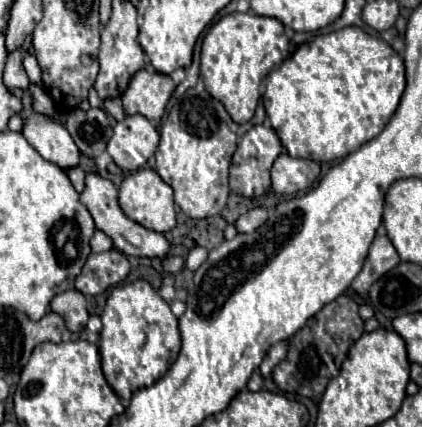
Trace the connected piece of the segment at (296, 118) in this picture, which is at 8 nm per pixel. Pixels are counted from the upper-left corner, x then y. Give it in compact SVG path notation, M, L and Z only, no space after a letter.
M349 26L349 28L343 28L343 30L337 30L337 32L331 32L331 34L317 34L309 44L303 44L295 50L293 56L289 56L285 62L281 62L275 70L271 70L271 74L267 76L265 80L265 94L263 94L263 104L265 104L265 110L267 110L267 116L271 118L271 124L273 124L273 130L277 132L281 144L285 146L285 150L289 152L289 156L293 158L311 158L315 162L331 162L331 160L337 160L337 158L345 158L347 154L355 152L359 146L367 144L369 140L373 140L381 130L383 126L389 122L389 118L395 114L397 106L399 106L399 100L403 96L403 90L405 90L405 66L403 66L403 60L401 56L383 40L367 34L365 30L357 28L357 26Z

